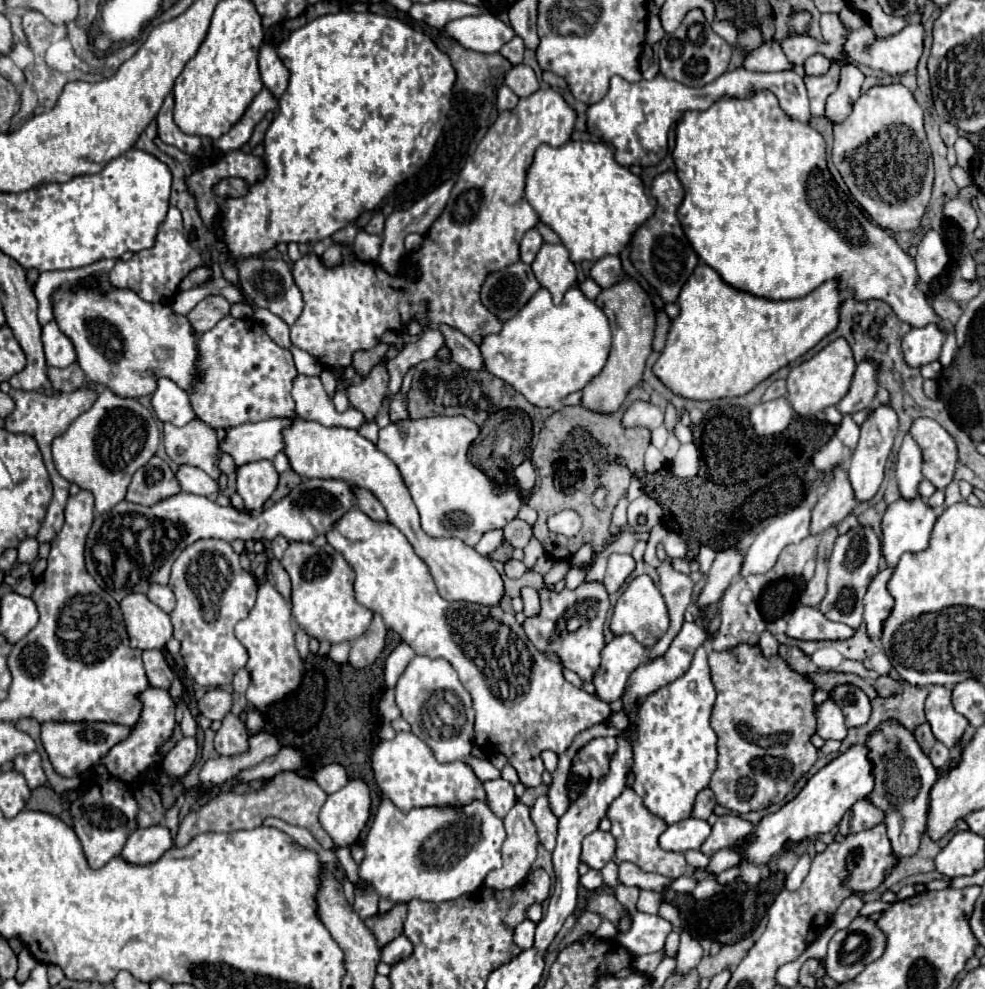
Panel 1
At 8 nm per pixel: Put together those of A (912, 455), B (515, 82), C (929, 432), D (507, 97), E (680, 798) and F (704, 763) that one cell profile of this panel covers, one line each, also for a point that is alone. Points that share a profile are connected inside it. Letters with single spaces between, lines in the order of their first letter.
A
B
C
D
E F

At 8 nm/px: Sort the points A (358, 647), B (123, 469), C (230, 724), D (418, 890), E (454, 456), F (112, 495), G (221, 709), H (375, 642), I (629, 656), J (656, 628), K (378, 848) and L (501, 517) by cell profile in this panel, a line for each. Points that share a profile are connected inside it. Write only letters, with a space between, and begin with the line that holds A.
A H
B F
C
D K
E L
G
I
J

